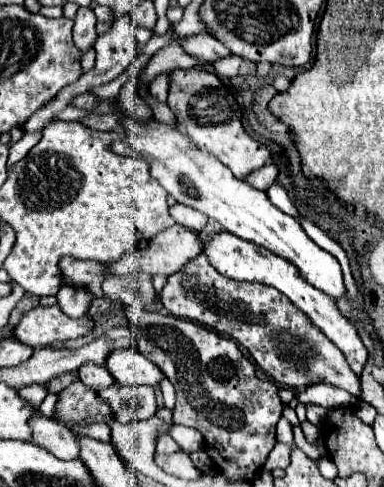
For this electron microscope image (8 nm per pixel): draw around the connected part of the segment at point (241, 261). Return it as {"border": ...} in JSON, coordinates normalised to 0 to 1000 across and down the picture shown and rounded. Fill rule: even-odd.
{"border":[[[581,476],[565,485],[549,485],[539,493],[529,493],[529,517],[544,526],[549,546],[560,546],[560,554],[570,554],[581,567],[602,571],[602,575],[643,575],[643,579],[680,579],[695,587],[721,591],[732,604],[742,604],[784,641],[794,641],[794,649],[898,727],[914,760],[924,768],[940,768],[951,743],[956,743],[956,715],[945,710],[940,694],[930,690],[924,674],[904,661],[904,653],[883,641],[872,616],[862,616],[862,608],[841,604],[836,595],[815,591],[810,583],[799,583],[779,559],[768,554],[768,546],[727,526],[716,526],[711,517],[690,513],[685,505],[664,505],[659,497],[643,497],[633,489],[617,489],[612,480]]]}

